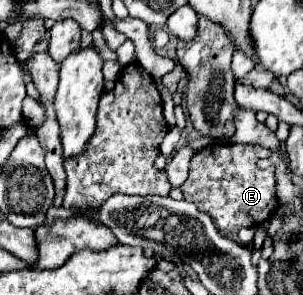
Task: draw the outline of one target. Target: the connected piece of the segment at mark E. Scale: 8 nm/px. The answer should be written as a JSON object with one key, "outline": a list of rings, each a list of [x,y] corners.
{"outline":[[[209,145],[193,155],[189,177],[181,185],[181,191],[199,211],[211,215],[219,233],[235,237],[241,227],[265,223],[279,207],[275,195],[275,167],[259,167],[259,161],[269,159],[271,153],[273,151],[259,145]]]}

